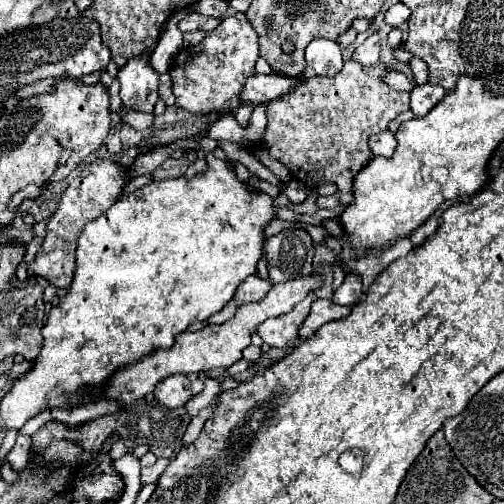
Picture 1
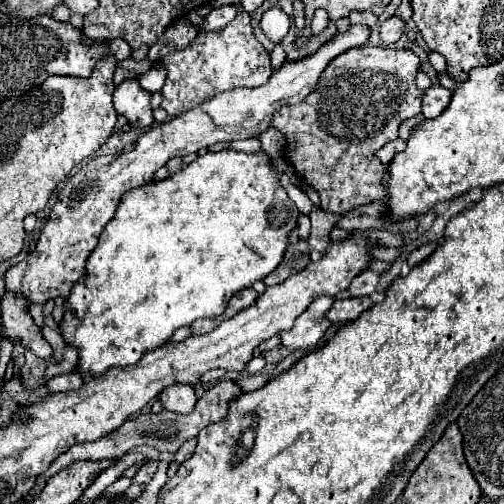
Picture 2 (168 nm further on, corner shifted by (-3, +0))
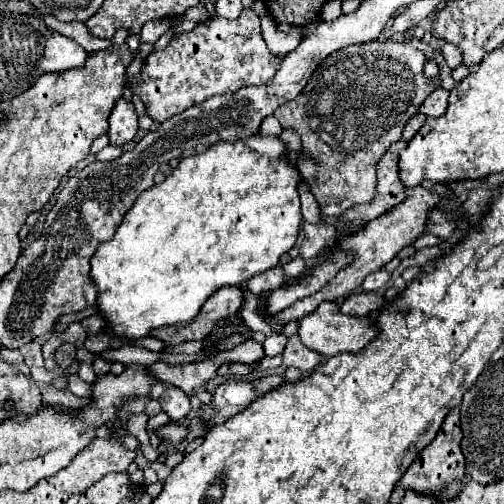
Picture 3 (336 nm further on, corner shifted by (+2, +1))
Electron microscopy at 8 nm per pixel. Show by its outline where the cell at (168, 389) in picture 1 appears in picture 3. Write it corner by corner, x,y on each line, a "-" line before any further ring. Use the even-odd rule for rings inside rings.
167,388
161,396
159,396
159,404
163,408
163,412
175,422
185,418
191,412
191,404
189,404
189,396
179,390
179,388

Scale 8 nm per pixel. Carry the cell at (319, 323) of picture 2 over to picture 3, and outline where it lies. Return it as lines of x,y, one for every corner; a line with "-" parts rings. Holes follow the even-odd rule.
323,302
313,314
299,320
297,334
307,348
323,356
337,356
341,352
359,352
367,342
371,342
377,336
377,330
371,318
353,318
341,314
337,302

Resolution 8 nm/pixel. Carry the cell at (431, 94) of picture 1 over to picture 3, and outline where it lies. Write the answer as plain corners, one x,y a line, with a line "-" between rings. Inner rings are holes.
437,88
433,90
433,94
429,94
429,98
421,104
421,114
425,116
441,116
445,114
447,110
447,98
449,98
449,92
445,88

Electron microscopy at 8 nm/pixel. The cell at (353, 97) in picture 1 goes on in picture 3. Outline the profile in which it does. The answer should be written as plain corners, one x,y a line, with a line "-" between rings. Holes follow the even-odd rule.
393,40
353,44
325,58
313,72
303,94
275,110
275,118
281,122
281,126
285,130
295,130
303,142
303,154
297,160
297,168
309,182
309,188
315,194
323,214
341,218
345,210
357,204
369,204
375,198
375,166
379,158
393,142
401,138
405,122
417,114
421,102
441,84
439,78
427,80
423,76
423,64
423,52
411,48
409,44
399,44

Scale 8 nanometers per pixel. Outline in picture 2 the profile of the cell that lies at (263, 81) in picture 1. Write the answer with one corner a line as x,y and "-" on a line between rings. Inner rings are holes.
350,25
346,33
336,33
328,43
324,43
316,53
298,59
284,61
284,65
274,71
268,83
254,89
230,89
214,95
212,99
200,103
184,115
178,115
166,123
150,127
136,141
134,151
96,157
88,161
68,183
60,189
58,201
52,207
50,219
44,225
36,249
12,265
4,273
4,289
6,293
16,293
26,297
28,307
44,305
48,299
68,297
78,279
86,273
86,259
98,245
98,237
106,223
114,217
120,199
126,191
136,187
144,187
152,183
156,169
164,167
172,157
184,157
188,153
196,153
202,147
210,147
218,141
234,141
234,139
250,139
258,137
270,127
272,115
284,105
300,103
310,91
314,91
320,73
326,65
344,53
346,49
366,45
370,39
370,27
366,25

